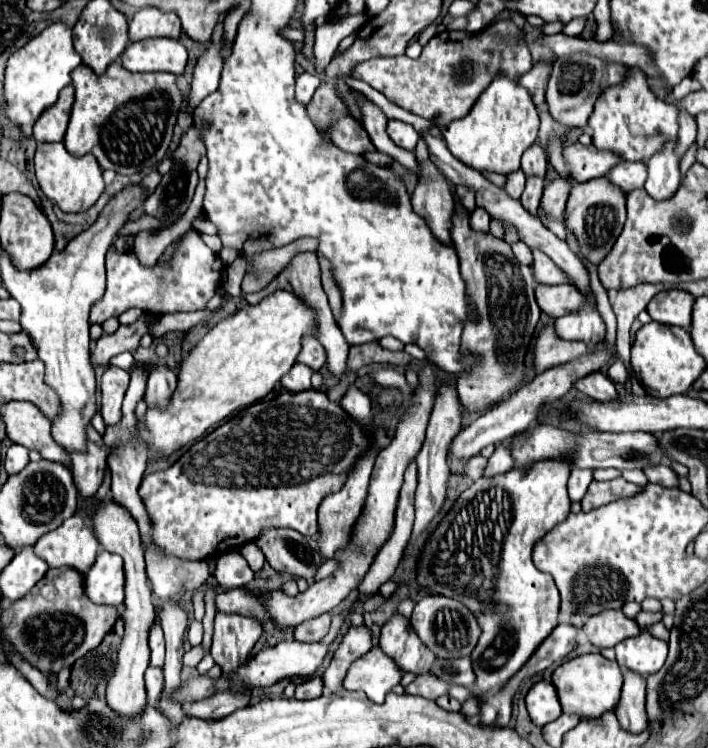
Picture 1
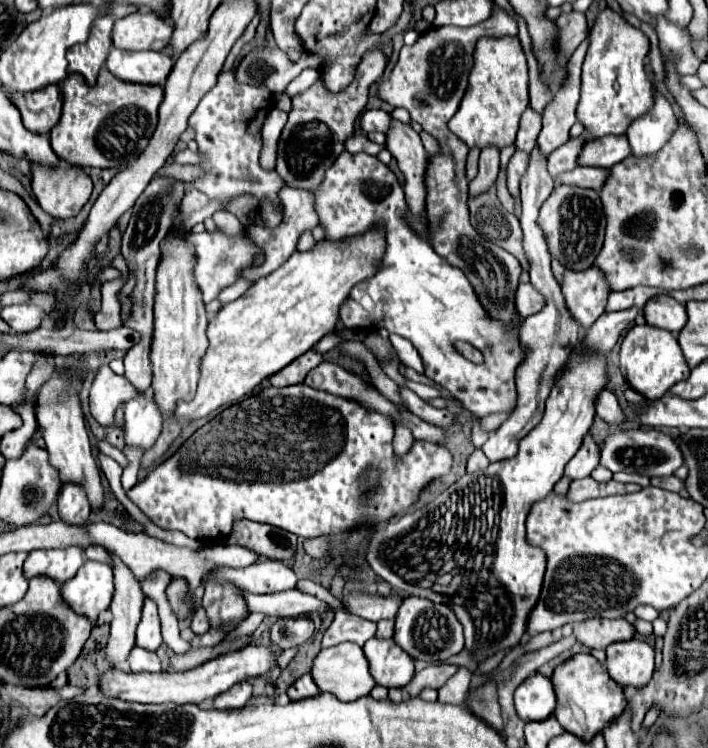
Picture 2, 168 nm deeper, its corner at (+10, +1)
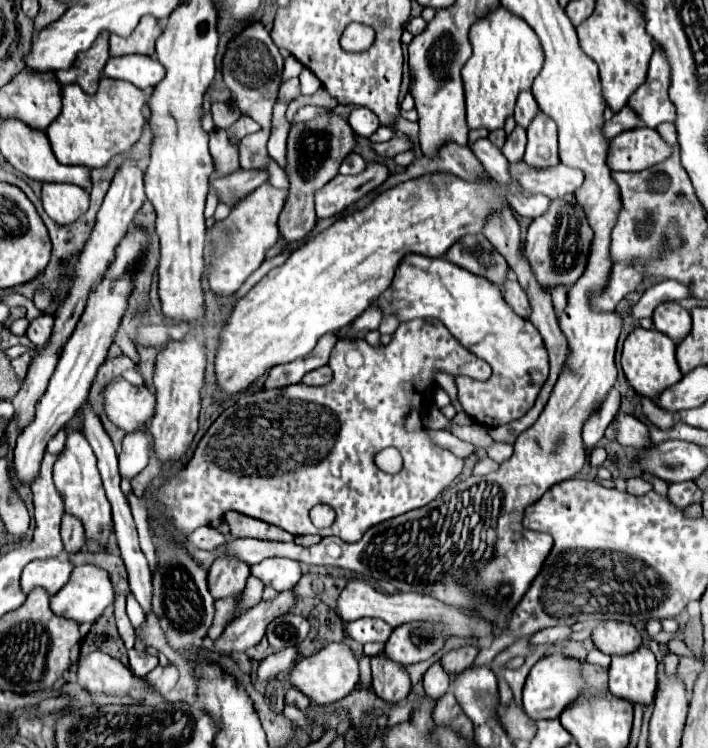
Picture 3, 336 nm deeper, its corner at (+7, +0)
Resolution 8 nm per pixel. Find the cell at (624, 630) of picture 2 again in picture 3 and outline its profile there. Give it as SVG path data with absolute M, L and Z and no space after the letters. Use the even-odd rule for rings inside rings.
M606 620L594 628L592 642L604 654L628 654L640 646L642 638L632 624Z

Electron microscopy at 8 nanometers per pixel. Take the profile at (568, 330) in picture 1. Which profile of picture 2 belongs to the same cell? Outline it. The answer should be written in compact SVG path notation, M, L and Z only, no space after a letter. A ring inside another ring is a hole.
M593 265L585 271L565 271L561 291L573 319L589 329L605 311L611 287L609 283L605 283L601 269Z

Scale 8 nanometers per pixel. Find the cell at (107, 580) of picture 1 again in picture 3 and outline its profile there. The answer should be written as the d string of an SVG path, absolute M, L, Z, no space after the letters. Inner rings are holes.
M94 564L76 566L72 580L52 596L52 610L76 622L94 622L114 602L110 574Z

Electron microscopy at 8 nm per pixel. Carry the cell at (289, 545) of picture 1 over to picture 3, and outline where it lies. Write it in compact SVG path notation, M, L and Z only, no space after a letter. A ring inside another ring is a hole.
M228 512L224 520L230 526L232 538L258 538L258 540L270 540L270 542L294 542L294 536L272 526L264 524L262 520L252 520L250 516L240 516L238 512Z

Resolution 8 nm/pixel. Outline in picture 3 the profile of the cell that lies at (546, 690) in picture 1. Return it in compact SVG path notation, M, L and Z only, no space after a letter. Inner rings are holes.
M550 654L544 656L528 674L524 692L522 692L522 702L524 710L532 720L542 720L542 718L558 718L560 712L580 694L584 692L606 692L608 690L608 674L606 668L592 666L588 662L578 662L564 658L562 654Z

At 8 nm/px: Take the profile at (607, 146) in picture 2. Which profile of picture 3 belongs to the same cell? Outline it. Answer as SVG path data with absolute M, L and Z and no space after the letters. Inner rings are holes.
M638 126L610 140L606 164L610 170L644 170L670 156L668 144L656 130Z

